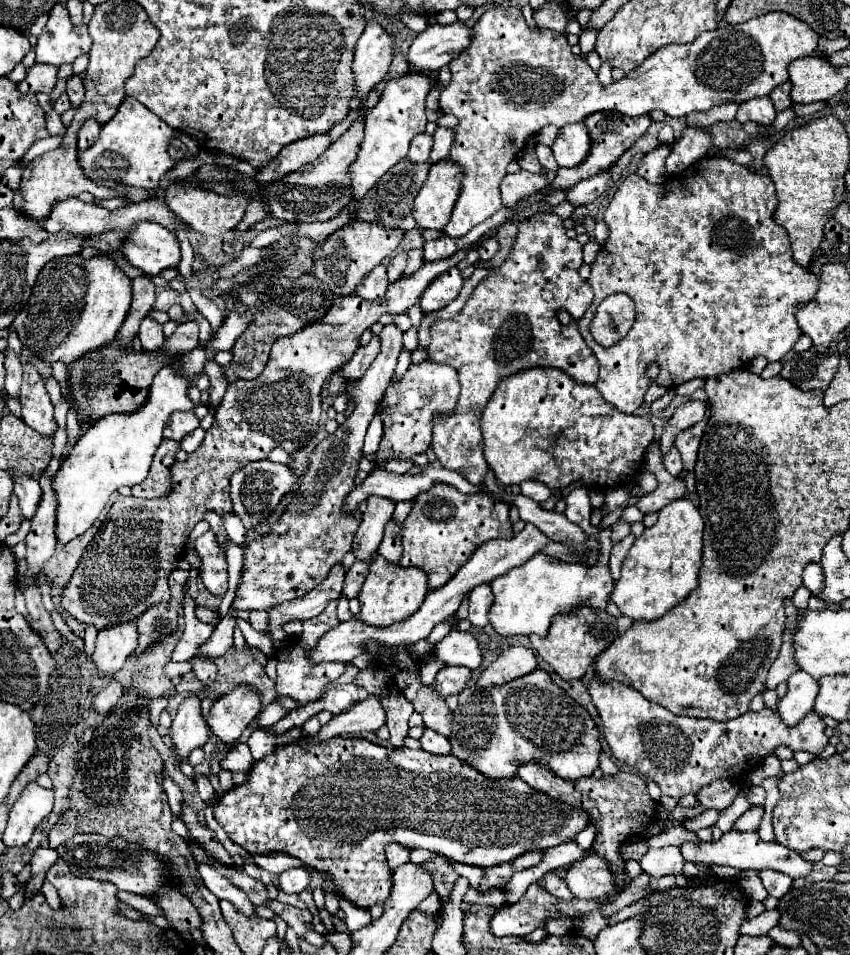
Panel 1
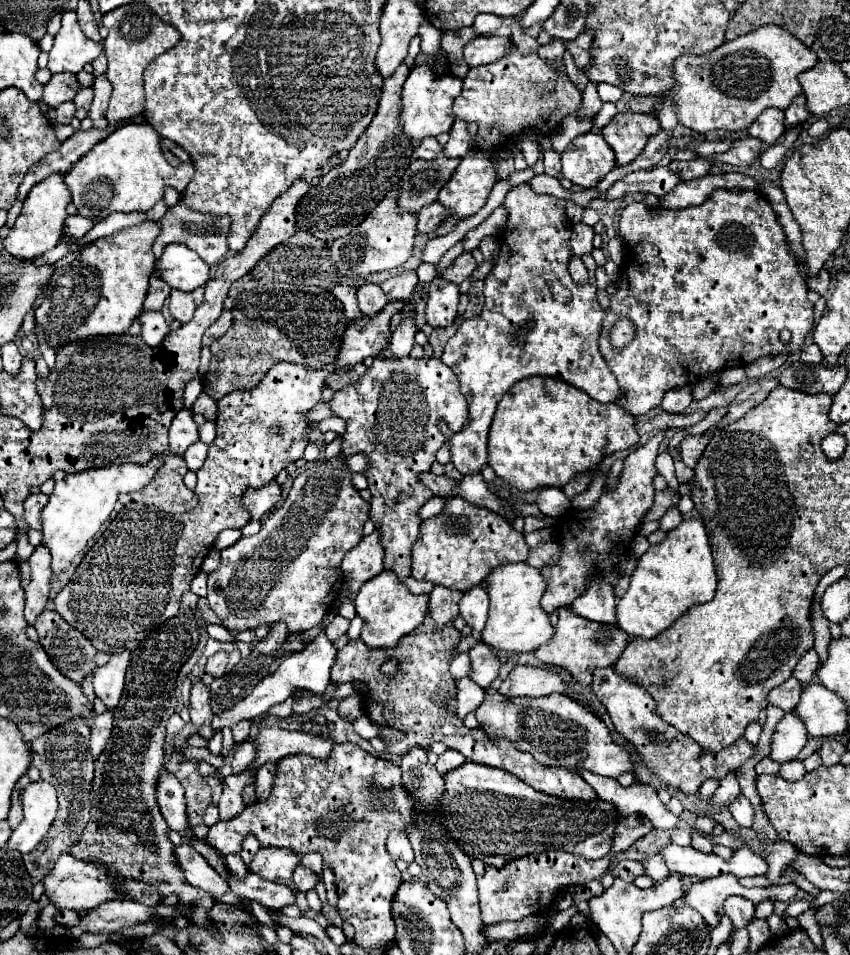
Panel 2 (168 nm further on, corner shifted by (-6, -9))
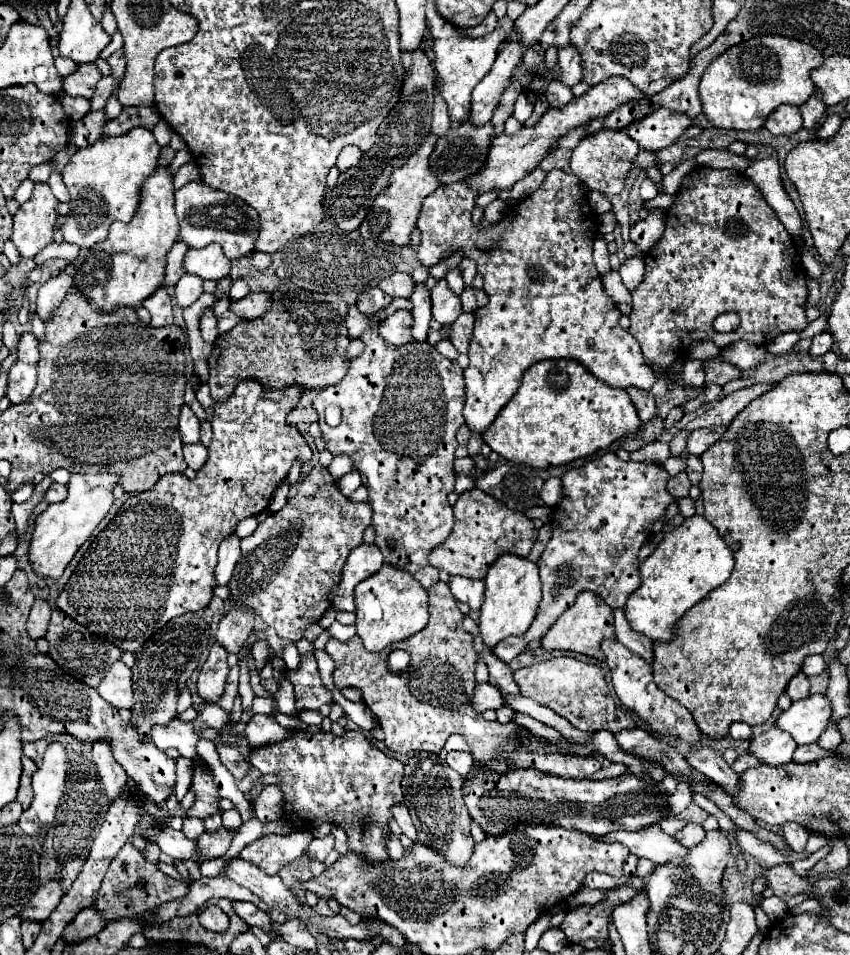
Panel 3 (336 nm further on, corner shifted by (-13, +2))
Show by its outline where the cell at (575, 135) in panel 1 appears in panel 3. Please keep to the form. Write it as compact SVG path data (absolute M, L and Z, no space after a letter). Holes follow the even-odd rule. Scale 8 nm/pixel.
M601 129L597 133L587 135L575 149L571 155L571 171L573 175L583 181L589 189L601 191L605 195L617 195L623 185L625 185L625 175L631 167L631 161L635 159L639 147L635 145L635 141L631 141L631 137L627 137L627 133L623 133L623 129L613 131L613 129Z

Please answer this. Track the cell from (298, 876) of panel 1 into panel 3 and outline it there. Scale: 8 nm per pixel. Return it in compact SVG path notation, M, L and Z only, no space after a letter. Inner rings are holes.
M327 835L323 839L313 839L307 849L307 857L309 861L325 861L331 849L333 849L333 835Z

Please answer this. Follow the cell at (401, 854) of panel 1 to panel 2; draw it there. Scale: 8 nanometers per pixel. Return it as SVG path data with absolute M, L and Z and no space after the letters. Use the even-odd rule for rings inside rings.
M390 832L388 836L388 852L394 860L402 858L406 862L412 862L414 860L414 852L412 852L412 846L408 844L408 838L404 832Z

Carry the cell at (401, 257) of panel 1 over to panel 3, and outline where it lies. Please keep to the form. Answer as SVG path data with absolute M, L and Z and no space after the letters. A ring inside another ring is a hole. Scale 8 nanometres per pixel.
M393 273L389 277L385 277L379 287L389 293L391 297L411 297L413 289L415 289L415 281L409 273Z

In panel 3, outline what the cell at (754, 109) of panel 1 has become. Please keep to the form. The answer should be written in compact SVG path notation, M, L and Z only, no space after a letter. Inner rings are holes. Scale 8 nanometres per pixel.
M779 105L765 121L765 127L773 133L773 135L785 135L785 133L793 133L801 129L801 113L799 107L795 105Z

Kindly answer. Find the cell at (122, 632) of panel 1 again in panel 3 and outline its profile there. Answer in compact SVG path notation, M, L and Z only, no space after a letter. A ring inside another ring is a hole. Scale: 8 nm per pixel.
M115 661L105 673L97 687L99 695L109 701L115 709L133 707L133 689L131 689L131 669L123 661Z

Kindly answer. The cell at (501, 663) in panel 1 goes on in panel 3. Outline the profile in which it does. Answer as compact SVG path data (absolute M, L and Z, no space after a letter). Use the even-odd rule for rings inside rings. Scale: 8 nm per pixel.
M553 657L529 667L523 667L513 673L515 681L519 683L521 695L531 697L539 705L545 705L553 709L557 715L565 717L571 725L583 731L619 731L619 729L631 729L635 727L635 721L627 711L621 711L613 697L607 691L605 673L595 663L585 663L573 657Z

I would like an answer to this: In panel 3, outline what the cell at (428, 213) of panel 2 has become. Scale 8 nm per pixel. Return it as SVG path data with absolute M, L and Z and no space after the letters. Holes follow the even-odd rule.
M553 169L543 185L531 193L521 203L513 205L509 213L497 225L481 225L479 229L471 223L471 211L475 207L477 193L471 193L463 181L451 185L439 185L435 193L431 193L421 207L417 227L421 231L421 247L419 259L423 265L435 265L441 257L451 251L463 251L463 257L473 257L479 273L485 279L485 293L489 295L489 303L483 309L477 309L477 323L473 329L473 337L469 341L469 367L465 369L465 423L473 433L485 433L485 429L495 421L505 403L515 395L521 385L521 375L533 363L543 359L573 359L583 363L599 381L617 387L629 389L637 387L641 391L649 391L655 383L655 373L643 361L639 353L639 343L619 327L619 309L613 299L605 293L599 273L593 265L593 239L599 227L599 219L589 207L587 193L579 189L579 181L575 175L565 173L561 169Z

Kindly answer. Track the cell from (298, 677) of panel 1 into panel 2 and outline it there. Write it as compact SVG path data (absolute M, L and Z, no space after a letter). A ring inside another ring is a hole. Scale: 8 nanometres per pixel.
M334 616L334 620L332 620L332 622L328 624L328 628L326 628L326 634L328 634L330 640L336 640L336 638L340 638L342 634L346 634L348 626L350 626L350 620L346 620L346 618L342 618L342 616Z

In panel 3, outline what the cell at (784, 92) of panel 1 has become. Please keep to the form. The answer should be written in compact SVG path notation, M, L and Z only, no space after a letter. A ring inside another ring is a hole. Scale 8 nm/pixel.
M813 93L803 105L799 105L801 117L803 117L803 127L813 129L819 121L819 117L825 113L825 103L819 99L819 93Z

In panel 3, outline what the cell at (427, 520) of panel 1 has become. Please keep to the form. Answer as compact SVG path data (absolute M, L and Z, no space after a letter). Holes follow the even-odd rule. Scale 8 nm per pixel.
M471 489L459 495L455 503L455 525L451 535L431 549L429 563L441 571L447 571L449 575L461 575L471 579L483 579L491 567L491 563L503 555L513 553L527 557L531 547L535 545L537 531L533 527L533 521L527 519L521 511L507 509L501 501L495 501L491 495Z

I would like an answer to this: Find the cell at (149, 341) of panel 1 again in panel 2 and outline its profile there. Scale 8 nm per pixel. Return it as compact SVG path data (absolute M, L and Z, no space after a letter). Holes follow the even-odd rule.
M142 312L138 320L142 328L142 338L148 346L158 346L164 340L164 336L170 332L162 312Z

